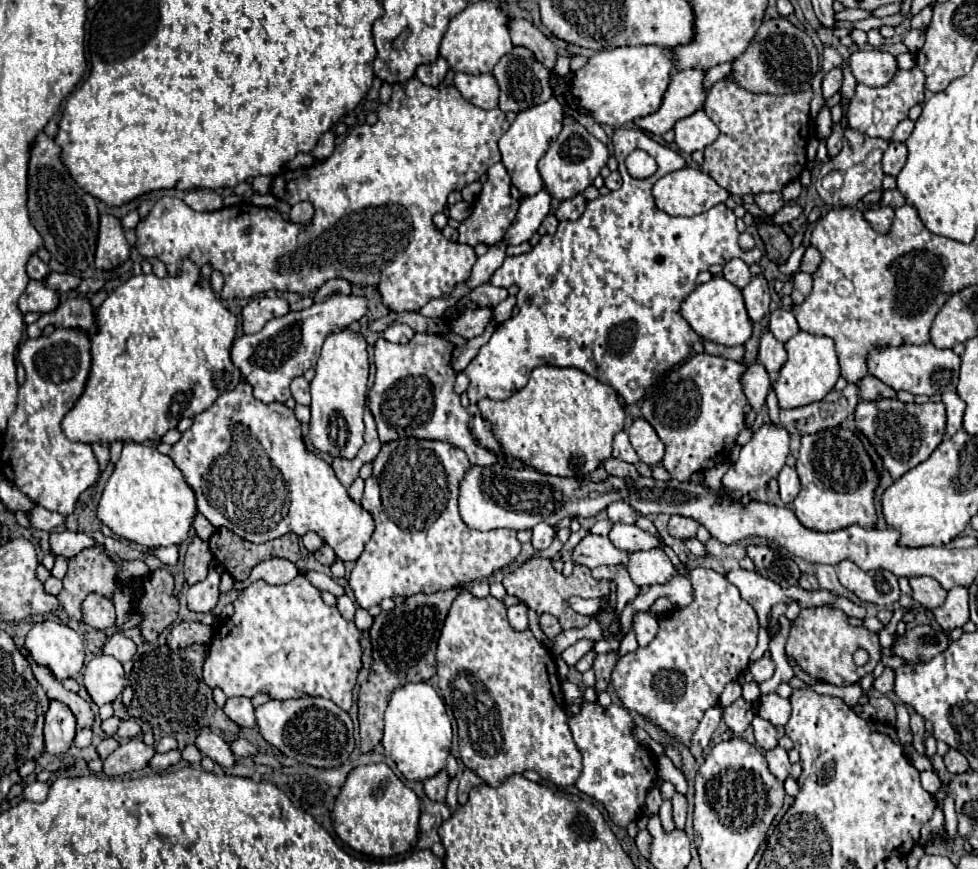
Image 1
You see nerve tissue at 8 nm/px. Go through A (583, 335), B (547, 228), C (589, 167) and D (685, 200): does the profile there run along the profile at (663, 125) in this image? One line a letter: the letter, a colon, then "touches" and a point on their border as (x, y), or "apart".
A: touches (644, 131)
B: apart
C: apart
D: apart

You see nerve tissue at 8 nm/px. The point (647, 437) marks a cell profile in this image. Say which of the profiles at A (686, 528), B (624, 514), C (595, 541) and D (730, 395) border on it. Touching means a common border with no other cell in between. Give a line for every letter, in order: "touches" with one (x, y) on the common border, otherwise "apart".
A: apart
B: apart
C: apart
D: touches (657, 436)

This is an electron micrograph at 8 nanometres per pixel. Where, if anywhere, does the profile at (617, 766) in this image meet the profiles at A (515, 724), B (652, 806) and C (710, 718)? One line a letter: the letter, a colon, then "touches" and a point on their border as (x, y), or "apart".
A: touches (577, 748)
B: touches (645, 798)
C: apart

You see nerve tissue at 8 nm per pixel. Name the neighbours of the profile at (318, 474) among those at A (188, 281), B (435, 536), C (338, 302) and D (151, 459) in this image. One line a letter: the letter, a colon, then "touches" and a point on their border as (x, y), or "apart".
A: touches (218, 398)
B: touches (372, 532)
C: touches (258, 398)
D: touches (185, 480)

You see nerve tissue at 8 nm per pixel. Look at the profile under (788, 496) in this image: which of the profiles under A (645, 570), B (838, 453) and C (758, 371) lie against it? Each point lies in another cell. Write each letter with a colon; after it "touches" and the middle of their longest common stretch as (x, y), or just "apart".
A: apart
B: touches (800, 485)
C: apart

